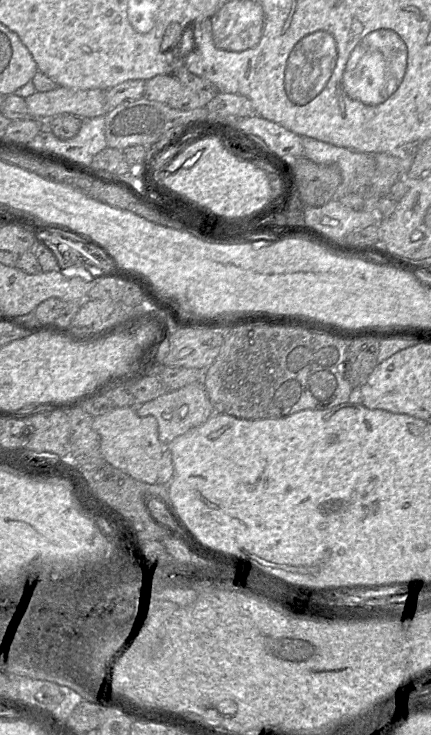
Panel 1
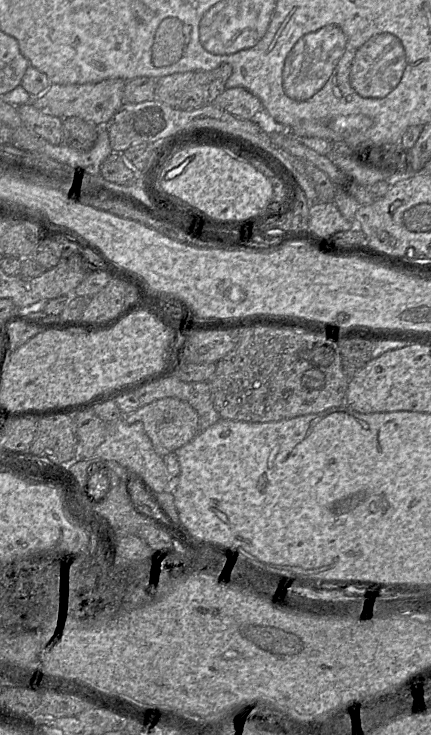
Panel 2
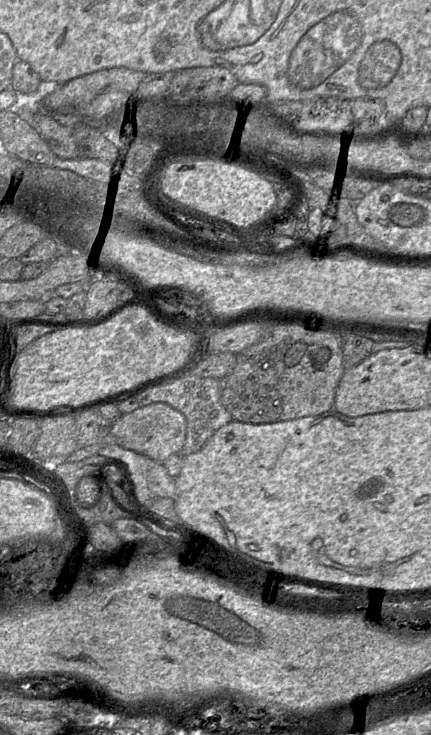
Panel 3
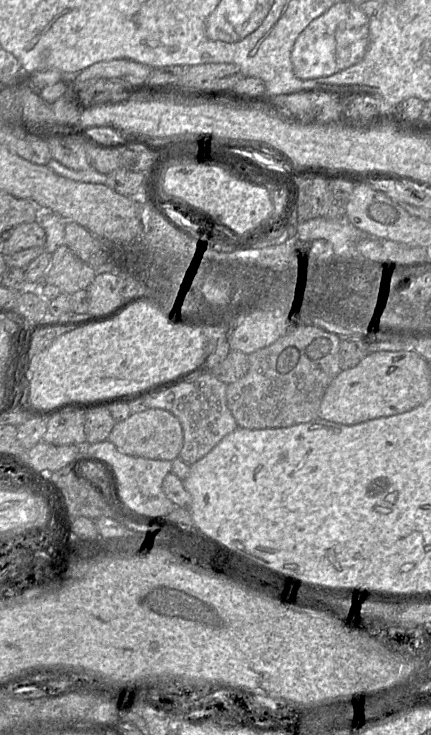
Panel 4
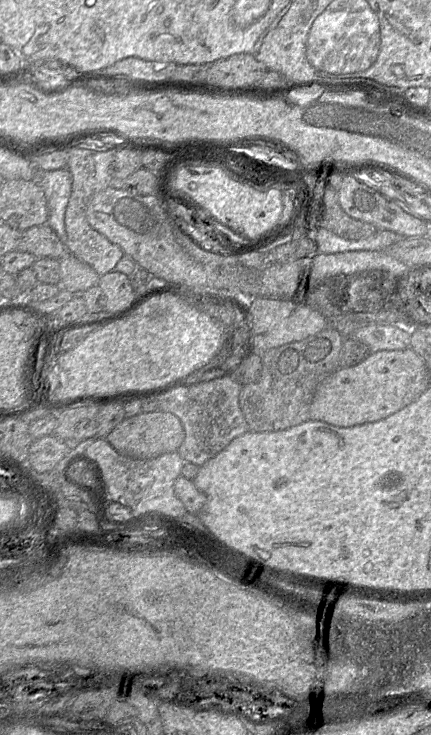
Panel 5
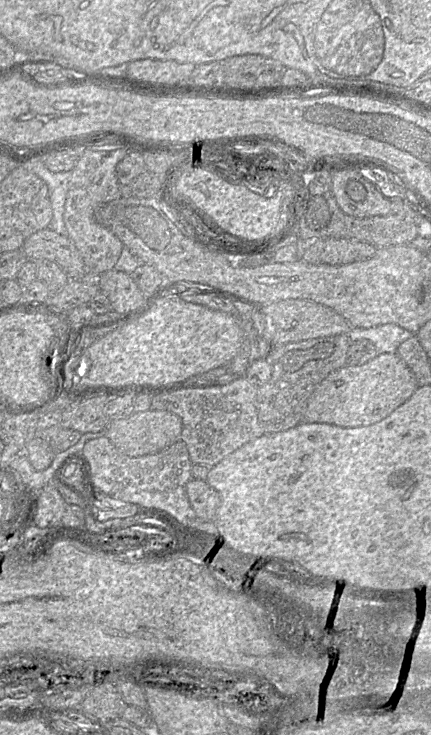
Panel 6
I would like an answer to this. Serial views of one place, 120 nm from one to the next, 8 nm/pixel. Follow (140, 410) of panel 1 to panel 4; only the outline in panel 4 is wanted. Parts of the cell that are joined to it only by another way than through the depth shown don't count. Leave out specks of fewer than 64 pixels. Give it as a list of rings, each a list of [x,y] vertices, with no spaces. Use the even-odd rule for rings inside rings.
[[[159,408],[131,414],[126,420],[115,424],[108,437],[108,440],[124,454],[168,461],[179,457],[183,439],[183,429],[178,418],[171,412]]]

